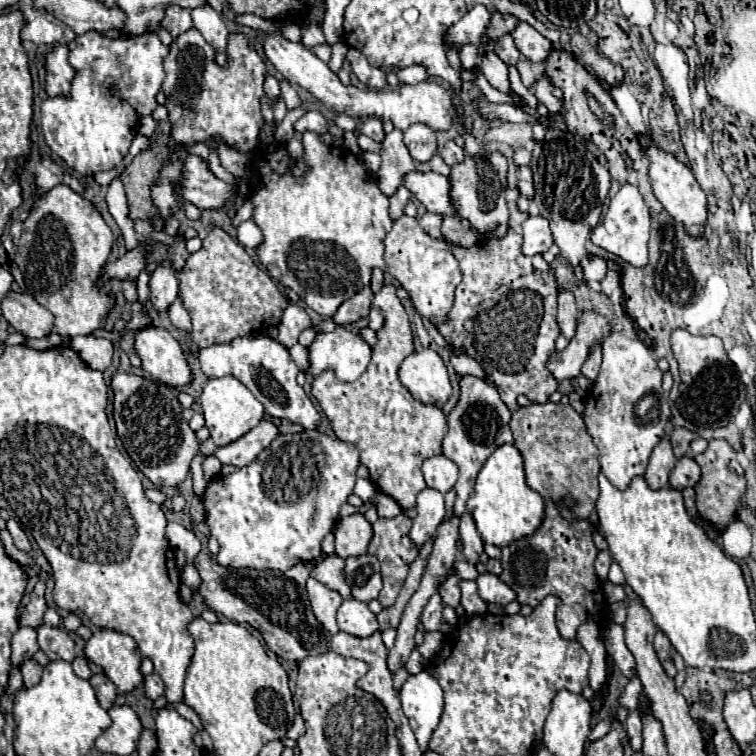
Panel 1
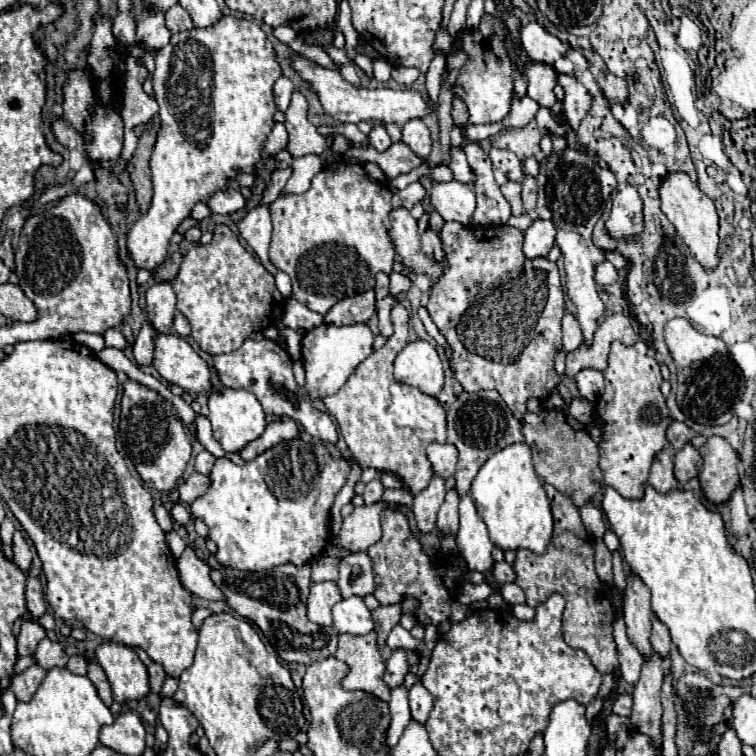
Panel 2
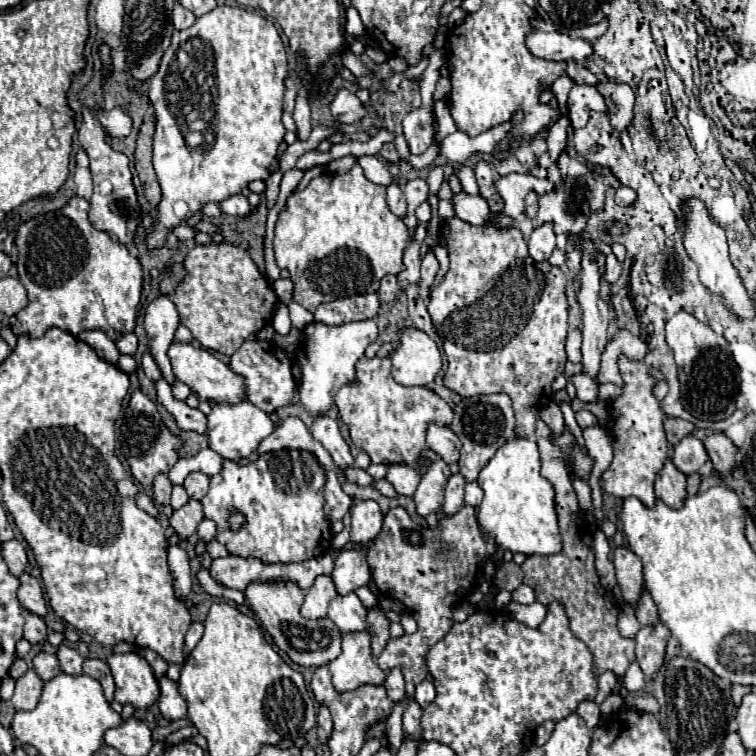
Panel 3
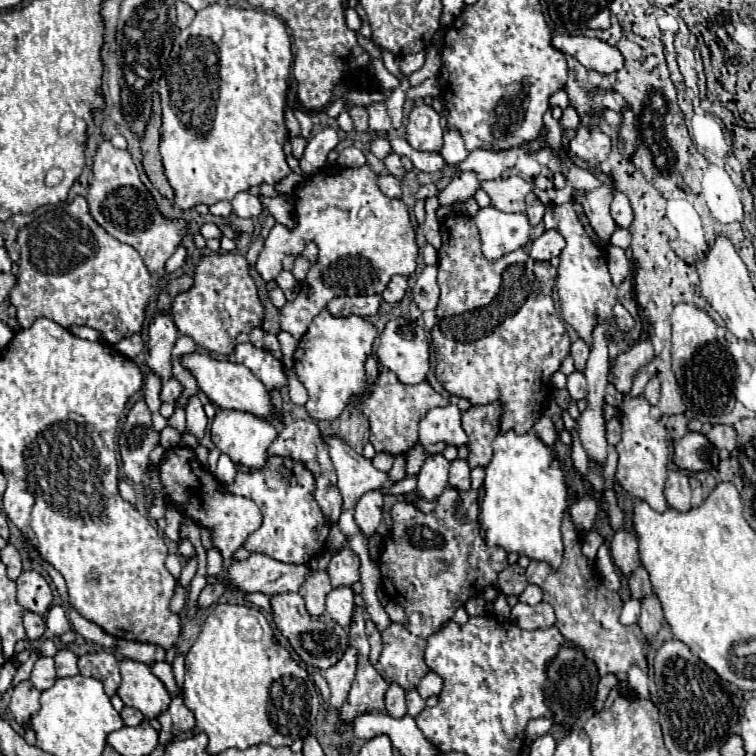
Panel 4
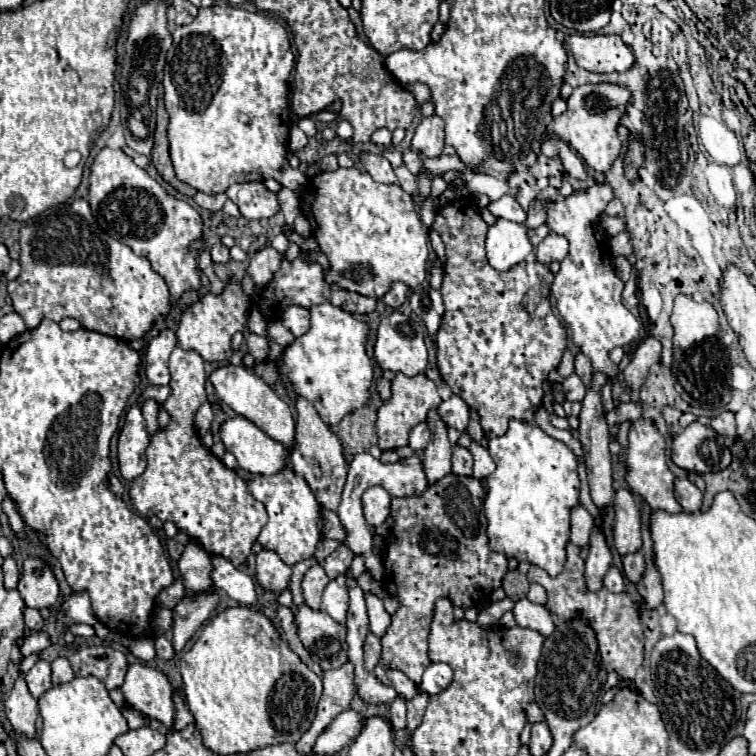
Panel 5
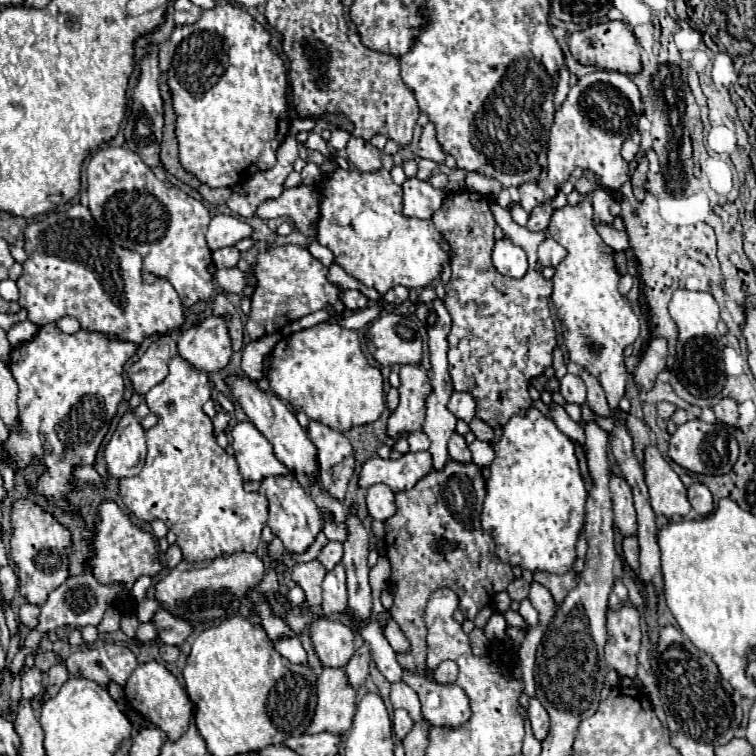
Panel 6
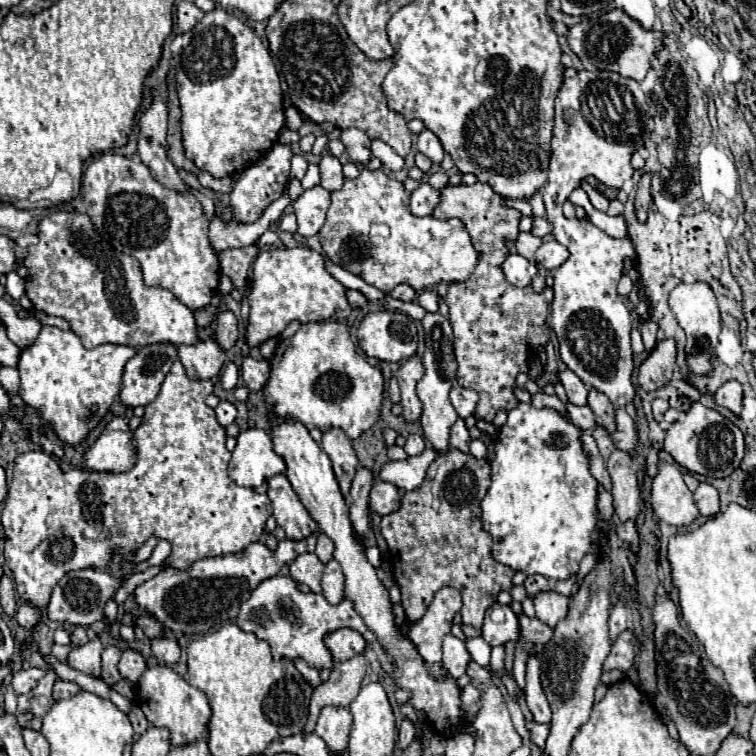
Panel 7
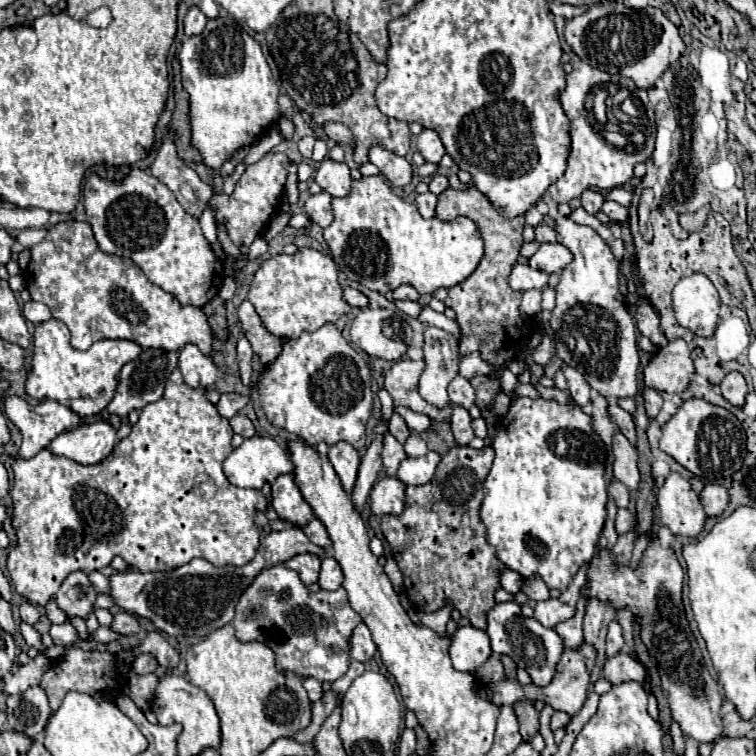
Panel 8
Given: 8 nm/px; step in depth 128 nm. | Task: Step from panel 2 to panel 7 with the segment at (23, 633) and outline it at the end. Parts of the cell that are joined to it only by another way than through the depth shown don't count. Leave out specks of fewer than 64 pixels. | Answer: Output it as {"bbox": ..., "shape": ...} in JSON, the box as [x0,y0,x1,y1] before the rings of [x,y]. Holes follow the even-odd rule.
{"bbox":[16,604,40,628],"shape":[[[22,604],[18,610],[16,610],[16,620],[18,620],[18,624],[22,626],[22,628],[34,628],[36,626],[36,622],[38,622],[38,618],[40,618],[40,612],[38,612],[38,608],[34,608],[34,606],[30,606],[30,604]]]}

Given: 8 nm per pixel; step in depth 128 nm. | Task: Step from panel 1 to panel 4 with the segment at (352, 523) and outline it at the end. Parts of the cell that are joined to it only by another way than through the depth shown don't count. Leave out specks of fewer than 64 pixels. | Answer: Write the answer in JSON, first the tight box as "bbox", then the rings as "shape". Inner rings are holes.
{"bbox":[356,490,384,536],"shape":[[[372,490],[364,494],[358,504],[356,504],[356,522],[360,530],[366,536],[372,536],[382,520],[382,504],[384,504],[384,494],[380,490]]]}

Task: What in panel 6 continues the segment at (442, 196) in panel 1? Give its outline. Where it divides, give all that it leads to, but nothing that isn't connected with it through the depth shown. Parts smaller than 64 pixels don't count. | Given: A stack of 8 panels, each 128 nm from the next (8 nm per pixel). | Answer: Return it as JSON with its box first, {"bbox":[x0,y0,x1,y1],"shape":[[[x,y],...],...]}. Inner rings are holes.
{"bbox":[492,238,528,278],"shape":[[[510,238],[498,240],[492,252],[492,260],[494,266],[500,274],[510,276],[510,278],[522,278],[528,272],[528,262],[526,262],[526,254],[520,246],[514,246],[510,242]]]}

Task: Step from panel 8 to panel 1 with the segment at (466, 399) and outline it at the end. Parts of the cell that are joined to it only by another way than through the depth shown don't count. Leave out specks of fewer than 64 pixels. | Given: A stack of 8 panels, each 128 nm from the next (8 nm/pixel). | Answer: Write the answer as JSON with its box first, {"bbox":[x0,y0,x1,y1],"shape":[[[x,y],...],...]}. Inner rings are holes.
{"bbox":[422,454,458,494],"shape":[[[444,454],[426,458],[422,464],[422,472],[424,472],[426,484],[434,486],[442,494],[446,494],[450,488],[454,488],[456,480],[458,480],[458,466]]]}

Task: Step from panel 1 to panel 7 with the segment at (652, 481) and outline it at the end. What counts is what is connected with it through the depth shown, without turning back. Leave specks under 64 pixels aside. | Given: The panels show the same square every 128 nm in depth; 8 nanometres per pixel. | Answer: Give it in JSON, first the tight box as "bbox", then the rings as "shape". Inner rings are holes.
{"bbox":[694,482,720,516],"shape":[[[702,482],[698,486],[698,490],[694,492],[694,502],[700,510],[702,516],[716,516],[720,512],[720,500],[718,500],[718,490],[706,482]]]}

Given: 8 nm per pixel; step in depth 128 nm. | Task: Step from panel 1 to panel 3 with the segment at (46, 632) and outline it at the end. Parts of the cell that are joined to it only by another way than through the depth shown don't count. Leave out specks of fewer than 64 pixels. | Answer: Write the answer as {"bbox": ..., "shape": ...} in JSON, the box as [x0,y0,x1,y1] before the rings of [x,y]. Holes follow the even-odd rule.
{"bbox":[34,652,60,680],"shape":[[[40,652],[36,654],[34,658],[34,672],[44,680],[52,680],[54,676],[60,674],[60,664],[58,664],[58,658],[54,654],[46,654],[46,652]]]}

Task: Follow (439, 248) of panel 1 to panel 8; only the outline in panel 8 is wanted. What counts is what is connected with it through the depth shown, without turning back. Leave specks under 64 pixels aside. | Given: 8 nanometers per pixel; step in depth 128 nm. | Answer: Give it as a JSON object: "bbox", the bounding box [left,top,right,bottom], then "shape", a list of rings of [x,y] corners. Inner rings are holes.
{"bbox":[322,122,354,146],"shape":[[[326,122],[326,124],[322,124],[322,130],[326,132],[326,136],[328,136],[330,140],[340,142],[340,144],[350,144],[350,146],[354,146],[354,138],[352,138],[352,134],[350,134],[350,130],[348,130],[346,126],[342,126],[342,124],[338,124],[338,122]]]}

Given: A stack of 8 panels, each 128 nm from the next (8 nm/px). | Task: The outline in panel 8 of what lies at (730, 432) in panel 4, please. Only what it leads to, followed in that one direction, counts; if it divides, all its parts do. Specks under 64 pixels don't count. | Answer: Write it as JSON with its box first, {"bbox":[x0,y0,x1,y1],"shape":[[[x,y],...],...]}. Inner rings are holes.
{"bbox":[720,372,748,406],"shape":[[[730,372],[722,382],[720,382],[720,388],[722,388],[722,396],[734,404],[734,406],[744,406],[744,398],[746,398],[746,392],[748,392],[748,386],[746,386],[746,380],[740,372]]]}

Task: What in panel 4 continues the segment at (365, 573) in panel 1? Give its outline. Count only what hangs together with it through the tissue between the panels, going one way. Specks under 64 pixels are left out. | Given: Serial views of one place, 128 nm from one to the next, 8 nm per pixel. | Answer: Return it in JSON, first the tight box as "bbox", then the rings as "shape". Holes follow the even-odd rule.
{"bbox":[326,548,358,586],"shape":[[[342,548],[332,556],[326,572],[332,586],[352,586],[358,582],[358,556],[350,548]]]}

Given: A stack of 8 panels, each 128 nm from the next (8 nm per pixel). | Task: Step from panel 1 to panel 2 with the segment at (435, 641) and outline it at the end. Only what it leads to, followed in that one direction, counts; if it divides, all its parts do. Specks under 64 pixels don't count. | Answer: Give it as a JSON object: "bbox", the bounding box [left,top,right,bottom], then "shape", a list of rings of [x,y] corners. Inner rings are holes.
{"bbox":[386,624,424,650],"shape":[[[400,624],[390,632],[388,640],[386,640],[388,648],[408,648],[408,650],[422,650],[424,648],[424,642],[422,640],[416,640],[410,636],[408,630],[404,630]]]}

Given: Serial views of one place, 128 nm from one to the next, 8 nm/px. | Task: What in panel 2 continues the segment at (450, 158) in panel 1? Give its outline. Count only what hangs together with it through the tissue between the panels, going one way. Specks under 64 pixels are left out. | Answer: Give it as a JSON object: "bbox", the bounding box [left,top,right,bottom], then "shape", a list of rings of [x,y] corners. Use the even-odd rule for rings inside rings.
{"bbox":[448,146,476,184],"shape":[[[452,146],[452,162],[450,162],[448,168],[452,170],[454,180],[458,180],[458,182],[462,182],[462,184],[474,184],[476,182],[476,174],[468,166],[462,148],[454,148]]]}

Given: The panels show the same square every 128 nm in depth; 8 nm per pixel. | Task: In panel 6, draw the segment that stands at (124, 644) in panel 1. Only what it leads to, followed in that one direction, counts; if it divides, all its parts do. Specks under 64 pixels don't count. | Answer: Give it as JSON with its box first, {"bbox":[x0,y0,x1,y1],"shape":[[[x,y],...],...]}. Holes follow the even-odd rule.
{"bbox":[124,662,194,742],"shape":[[[160,662],[140,664],[130,676],[130,680],[126,682],[124,692],[132,708],[140,712],[144,718],[148,718],[154,726],[164,730],[170,742],[178,740],[188,730],[188,726],[194,722],[194,702],[190,700],[184,686],[178,682],[178,678],[172,672],[168,672],[166,666]]]}

